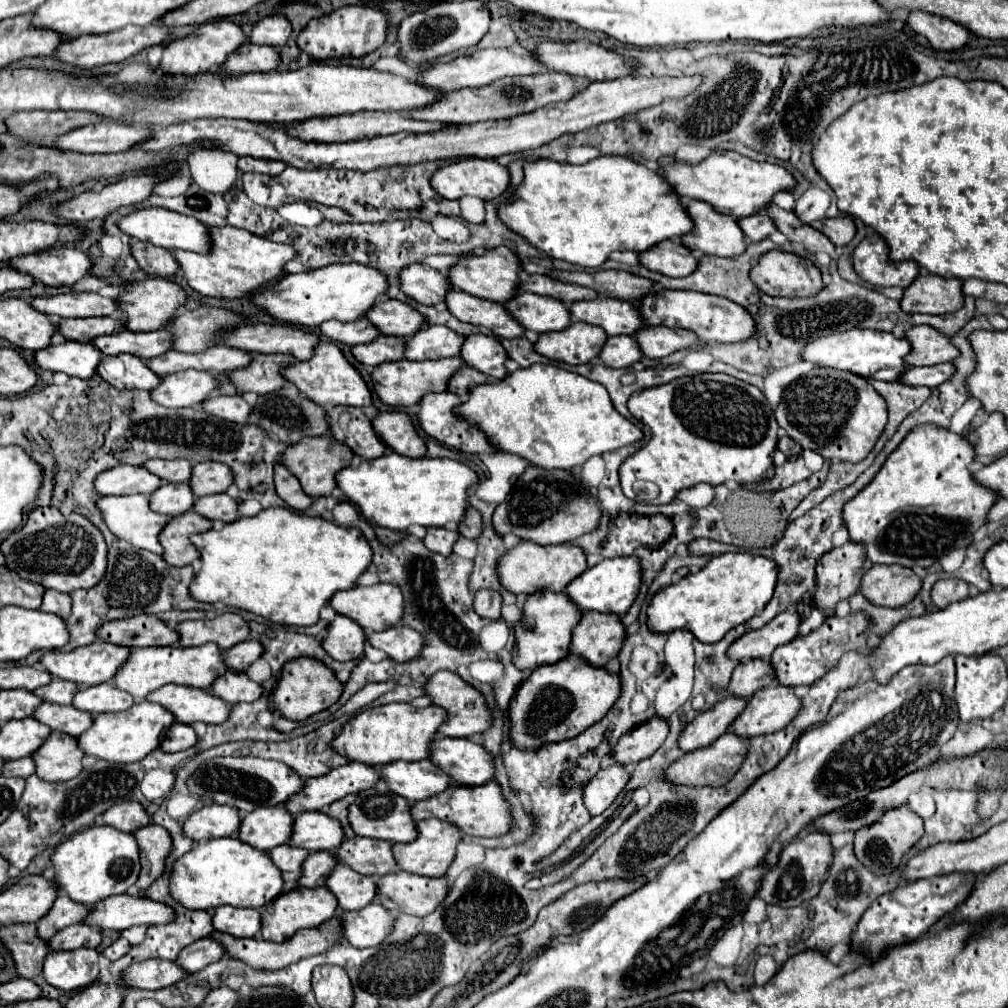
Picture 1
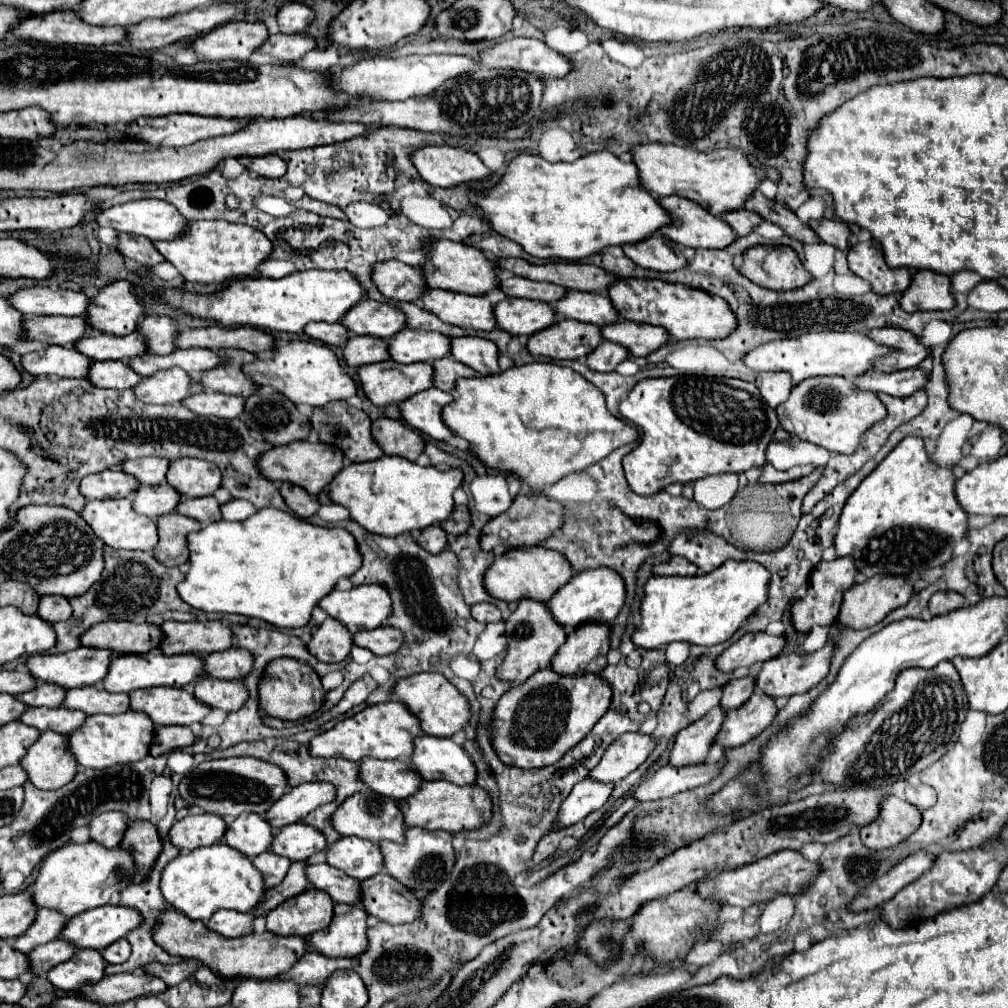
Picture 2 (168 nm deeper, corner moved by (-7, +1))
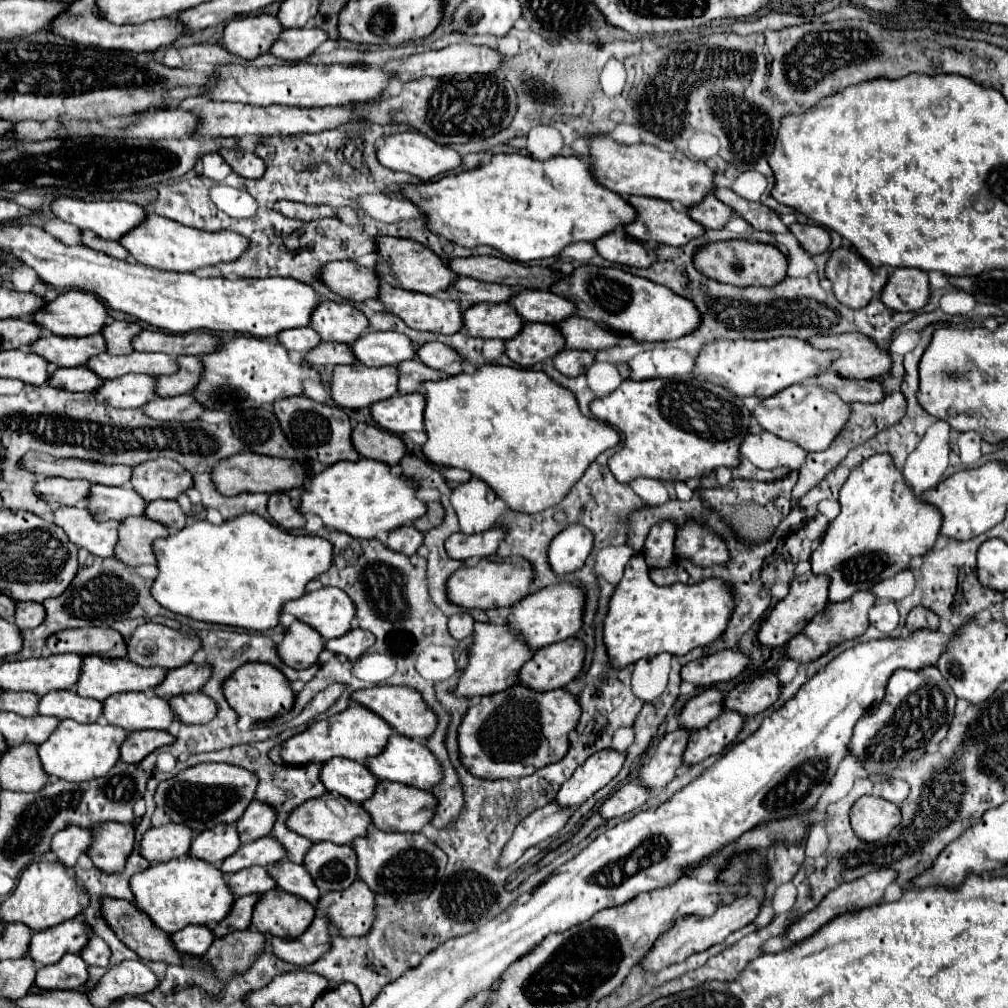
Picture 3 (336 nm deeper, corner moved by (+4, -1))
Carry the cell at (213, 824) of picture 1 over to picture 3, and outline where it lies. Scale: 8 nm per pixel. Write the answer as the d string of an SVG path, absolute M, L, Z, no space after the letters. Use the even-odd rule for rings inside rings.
M167 823L145 831L139 845L139 853L149 863L165 863L187 855L189 847L191 847L191 831L185 829L185 825Z

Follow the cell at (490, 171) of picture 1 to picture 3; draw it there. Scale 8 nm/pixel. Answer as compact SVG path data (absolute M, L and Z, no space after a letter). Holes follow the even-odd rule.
M405 131L405 133L393 133L383 137L383 147L377 145L377 159L383 167L389 167L393 171L407 171L421 181L431 181L437 175L443 175L447 171L453 171L461 165L461 155L455 153L449 147L441 147L429 137L417 133L417 131Z

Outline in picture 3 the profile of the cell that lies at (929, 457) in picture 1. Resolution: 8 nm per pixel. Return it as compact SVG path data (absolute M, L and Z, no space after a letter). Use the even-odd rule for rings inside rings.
M873 455L853 469L839 495L841 513L827 527L821 545L811 553L811 571L829 577L829 603L847 601L857 591L867 591L879 581L909 569L913 557L923 557L935 545L941 513L925 505L893 469L889 455Z

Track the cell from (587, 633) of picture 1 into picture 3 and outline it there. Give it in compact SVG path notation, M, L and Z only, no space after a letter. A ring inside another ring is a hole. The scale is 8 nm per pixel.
M569 637L565 641L559 641L557 645L547 645L545 649L537 649L533 657L521 667L519 671L519 685L525 685L535 691L551 691L551 689L561 689L569 681L575 679L575 675L581 671L585 659L585 645L577 637Z

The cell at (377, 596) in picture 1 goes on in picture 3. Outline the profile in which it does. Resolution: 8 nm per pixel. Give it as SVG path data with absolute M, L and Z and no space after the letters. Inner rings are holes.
M323 587L305 593L295 601L287 601L281 611L313 627L323 639L345 635L351 629L349 623L353 619L353 603L347 593L337 587Z

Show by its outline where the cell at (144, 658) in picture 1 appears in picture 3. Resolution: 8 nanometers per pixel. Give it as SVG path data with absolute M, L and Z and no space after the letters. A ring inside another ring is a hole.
M87 655L83 657L83 663L81 663L81 675L79 675L79 681L75 683L75 693L79 697L103 701L115 693L153 689L153 685L159 685L165 679L165 673L167 673L165 669L145 669L145 667L133 665L129 659L105 659L97 655Z

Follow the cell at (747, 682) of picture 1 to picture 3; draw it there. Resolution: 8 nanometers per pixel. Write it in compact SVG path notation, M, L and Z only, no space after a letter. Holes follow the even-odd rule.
M715 687L703 689L697 697L689 699L681 713L677 715L679 727L695 731L709 725L721 713L721 697L723 693L717 691Z

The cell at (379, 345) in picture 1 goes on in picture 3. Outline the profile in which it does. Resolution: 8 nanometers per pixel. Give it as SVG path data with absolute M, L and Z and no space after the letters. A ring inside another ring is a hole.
M323 341L315 349L305 353L303 361L309 365L349 365L353 363L353 353L349 353L349 345Z

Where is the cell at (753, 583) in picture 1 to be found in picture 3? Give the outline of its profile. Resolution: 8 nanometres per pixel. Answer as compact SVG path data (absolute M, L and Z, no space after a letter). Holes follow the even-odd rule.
M635 553L625 567L621 583L611 595L603 621L603 643L609 665L619 669L663 651L671 655L685 655L695 647L705 647L725 631L731 611L733 593L729 593L729 587L721 585L721 581L705 579L697 585L675 583L659 587L649 579L643 555Z

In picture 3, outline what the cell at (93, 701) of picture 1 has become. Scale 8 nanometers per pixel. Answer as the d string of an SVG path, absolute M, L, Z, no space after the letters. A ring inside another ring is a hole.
M51 691L39 699L37 715L73 719L77 723L95 723L101 715L101 701L77 697L73 691Z

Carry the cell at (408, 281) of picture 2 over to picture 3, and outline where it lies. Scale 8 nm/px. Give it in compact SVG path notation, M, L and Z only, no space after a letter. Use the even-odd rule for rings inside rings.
M331 261L321 267L317 279L327 285L333 293L349 301L375 299L379 281L377 273L369 267L361 267L353 261Z

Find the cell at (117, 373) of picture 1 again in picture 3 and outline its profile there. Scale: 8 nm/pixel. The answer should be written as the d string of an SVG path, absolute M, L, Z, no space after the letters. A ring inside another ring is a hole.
M81 365L81 367L67 367L67 369L65 367L51 369L47 383L55 389L89 391L91 393L91 389L97 389L101 379L93 371L89 371L85 365Z

